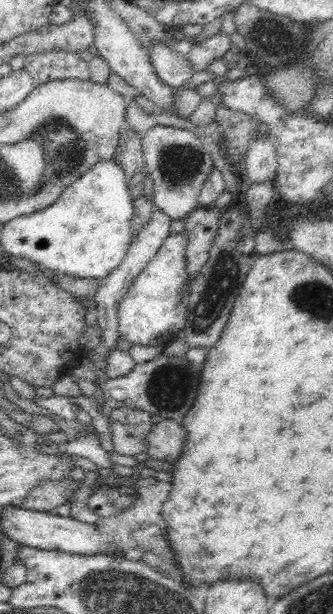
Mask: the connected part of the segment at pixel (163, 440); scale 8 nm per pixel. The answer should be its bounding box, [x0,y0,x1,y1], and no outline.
[143,420,187,463]

